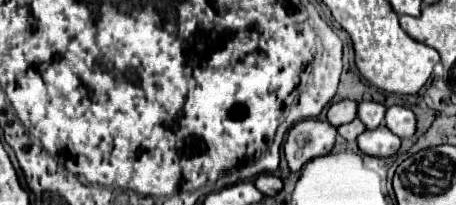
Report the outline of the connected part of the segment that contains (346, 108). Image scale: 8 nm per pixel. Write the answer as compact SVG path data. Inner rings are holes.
M338 100L328 108L328 122L338 128L340 124L348 124L350 120L356 118L358 112L358 104L354 100Z

